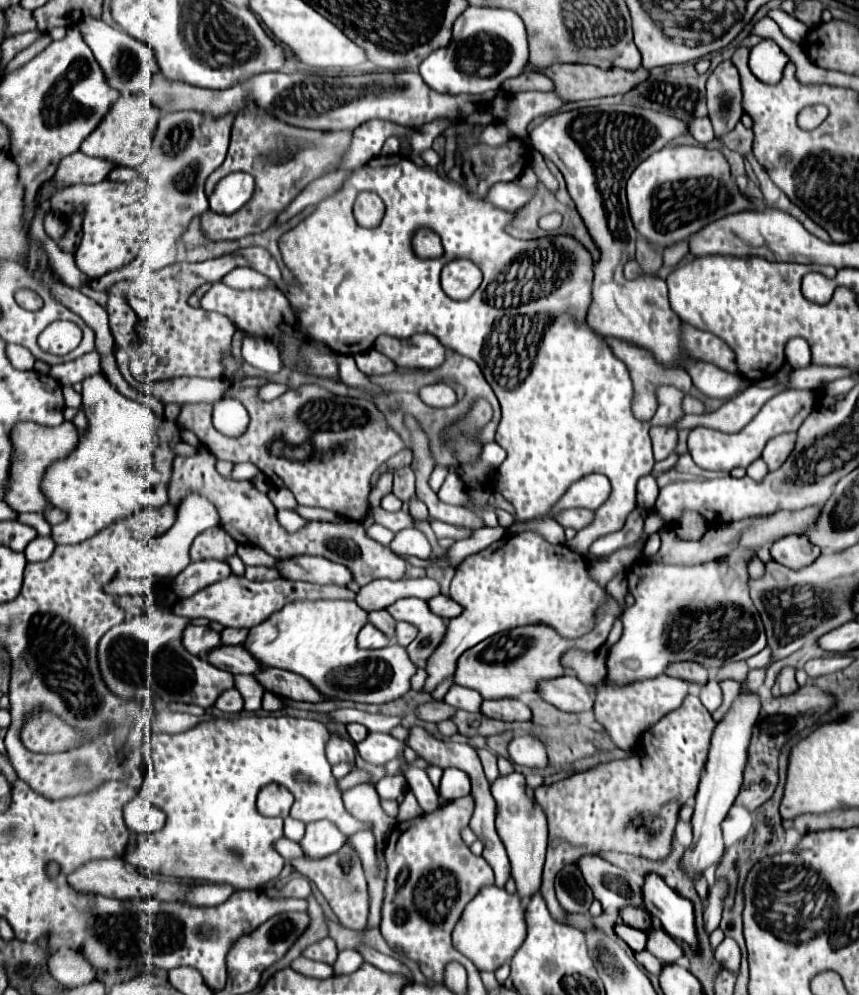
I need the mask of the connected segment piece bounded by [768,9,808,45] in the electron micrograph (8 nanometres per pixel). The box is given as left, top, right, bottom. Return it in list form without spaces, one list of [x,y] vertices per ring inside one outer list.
[[[774,9],[774,11],[770,11],[768,17],[772,17],[772,19],[778,23],[780,31],[782,31],[790,41],[794,41],[796,45],[800,45],[802,39],[806,37],[806,33],[808,33],[808,27],[806,27],[806,25],[802,25],[796,17],[784,13],[782,9]]]

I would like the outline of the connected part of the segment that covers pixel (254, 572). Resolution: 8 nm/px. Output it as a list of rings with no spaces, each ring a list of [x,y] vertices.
[[[246,567],[246,577],[252,581],[262,581],[262,579],[276,579],[278,573],[268,567]]]

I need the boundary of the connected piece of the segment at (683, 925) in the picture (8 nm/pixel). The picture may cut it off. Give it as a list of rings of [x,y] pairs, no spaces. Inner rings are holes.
[[[656,873],[646,875],[646,883],[642,887],[644,905],[652,917],[656,917],[662,929],[682,945],[688,945],[694,953],[700,951],[696,937],[696,919],[694,905],[670,889],[662,877]]]

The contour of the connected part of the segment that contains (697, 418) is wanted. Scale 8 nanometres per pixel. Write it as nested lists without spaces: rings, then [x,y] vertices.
[[[750,385],[746,391],[738,393],[734,399],[726,401],[718,411],[706,413],[706,415],[684,415],[672,427],[680,431],[686,427],[694,429],[698,425],[704,425],[724,433],[738,433],[744,425],[752,421],[752,417],[760,411],[760,407],[780,391],[782,391],[780,387],[760,389],[756,385]]]

